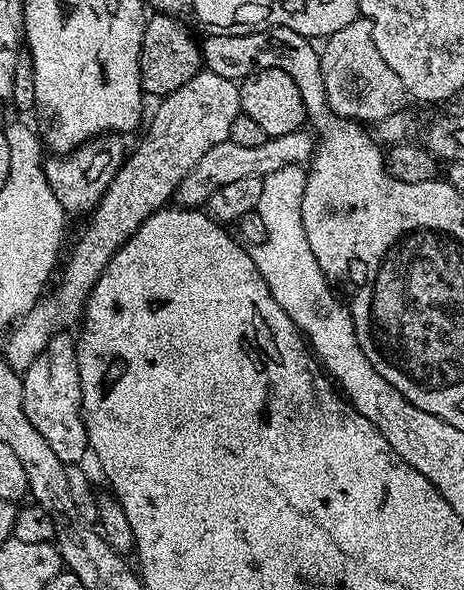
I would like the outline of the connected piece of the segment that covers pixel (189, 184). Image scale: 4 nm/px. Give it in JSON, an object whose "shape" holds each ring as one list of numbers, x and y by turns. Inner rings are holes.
{"shape":[[306,130,269,137,264,146,236,146,236,142,231,140,220,142,220,146,212,146,212,150,208,150,208,154,204,154,204,158,200,158,200,162,196,162,196,166,180,182,176,193,177,203,183,208,209,205,210,196,220,190,220,186,240,182,240,178,265,178,289,164,305,165,313,157,315,147,315,137]]}

